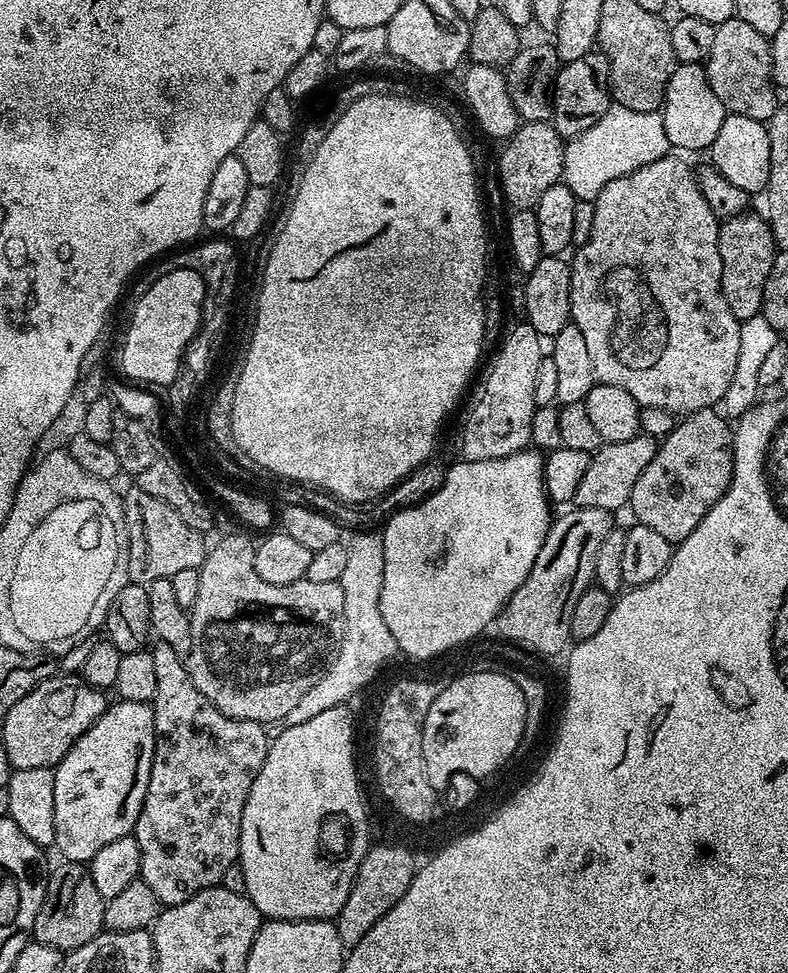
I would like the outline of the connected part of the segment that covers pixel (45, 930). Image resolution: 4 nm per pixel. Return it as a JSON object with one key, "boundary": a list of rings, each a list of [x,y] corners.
{"boundary":[[[60,862],[53,872],[51,869],[47,877],[44,901],[38,910],[38,918],[34,918],[32,940],[61,950],[82,947],[105,931],[105,903],[102,894],[98,894],[97,888],[94,887],[94,878],[90,878],[85,865]]]}

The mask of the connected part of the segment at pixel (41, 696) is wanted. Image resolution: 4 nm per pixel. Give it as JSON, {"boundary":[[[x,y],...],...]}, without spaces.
{"boundary":[[[57,674],[50,680],[43,680],[42,683],[22,702],[14,702],[10,714],[2,721],[2,738],[6,742],[6,758],[10,758],[13,769],[17,768],[50,768],[55,769],[66,753],[78,742],[86,730],[108,709],[110,703],[109,697],[98,688],[91,688],[79,675],[76,674]]]}

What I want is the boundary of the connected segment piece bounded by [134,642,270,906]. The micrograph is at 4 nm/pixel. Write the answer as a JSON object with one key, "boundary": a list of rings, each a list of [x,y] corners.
{"boundary":[[[156,642],[151,645],[150,651],[154,658],[154,674],[158,678],[158,690],[151,703],[154,726],[156,727],[156,749],[150,770],[150,782],[146,786],[146,798],[142,802],[142,810],[138,814],[134,835],[140,851],[140,879],[146,882],[146,886],[150,886],[150,890],[154,890],[154,894],[159,898],[161,905],[171,906],[186,902],[191,896],[202,890],[217,887],[223,881],[226,870],[230,870],[230,866],[239,861],[242,810],[246,806],[250,786],[254,786],[254,778],[258,778],[258,770],[262,770],[262,762],[266,762],[270,736],[269,733],[264,733],[267,731],[263,724],[255,724],[249,720],[235,720],[219,712],[208,701],[206,694],[202,694],[202,690],[198,690],[198,686],[194,686],[194,682],[188,673],[187,663],[178,654],[174,654],[174,650],[170,650],[170,646]]]}

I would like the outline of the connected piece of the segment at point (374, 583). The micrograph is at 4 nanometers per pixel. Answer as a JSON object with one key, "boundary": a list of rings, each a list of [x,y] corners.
{"boundary":[[[356,530],[352,537],[346,540],[346,570],[340,579],[342,586],[342,602],[344,603],[344,633],[338,654],[332,659],[329,666],[302,694],[302,698],[293,708],[290,714],[282,722],[290,722],[290,726],[299,720],[307,721],[309,716],[322,714],[329,704],[336,704],[337,700],[343,700],[344,696],[352,690],[352,662],[366,662],[366,652],[372,652],[372,646],[390,646],[390,626],[386,626],[386,618],[382,618],[380,609],[380,595],[382,594],[382,578],[386,570],[386,558],[384,557],[384,537],[376,530]]]}

